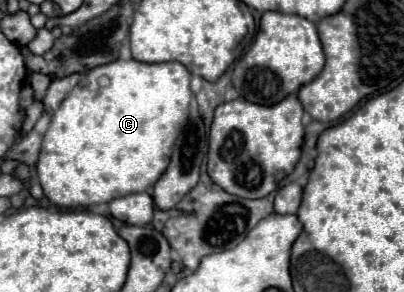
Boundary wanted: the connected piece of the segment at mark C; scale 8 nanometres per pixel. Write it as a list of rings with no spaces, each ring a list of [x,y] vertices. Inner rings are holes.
[[[130,59],[90,69],[54,111],[44,135],[36,165],[44,195],[60,207],[78,207],[152,189],[170,163],[172,145],[188,117],[190,97],[190,71],[178,61],[140,63]]]

